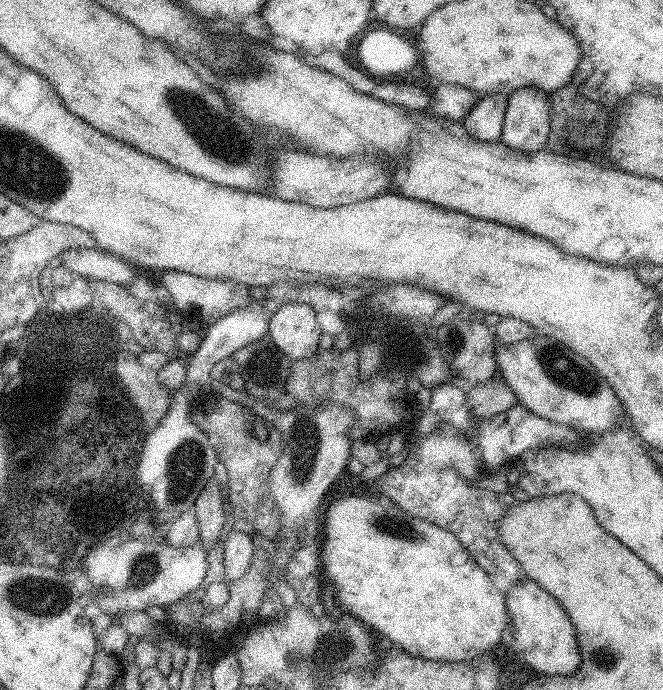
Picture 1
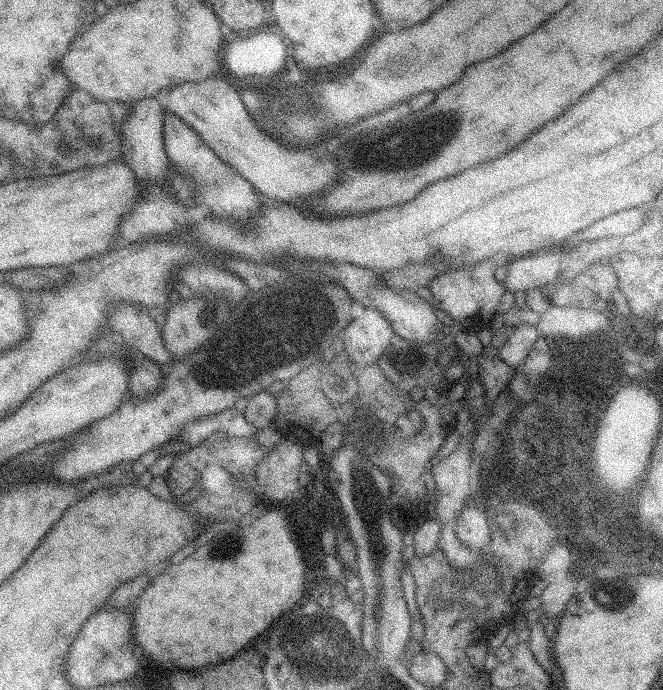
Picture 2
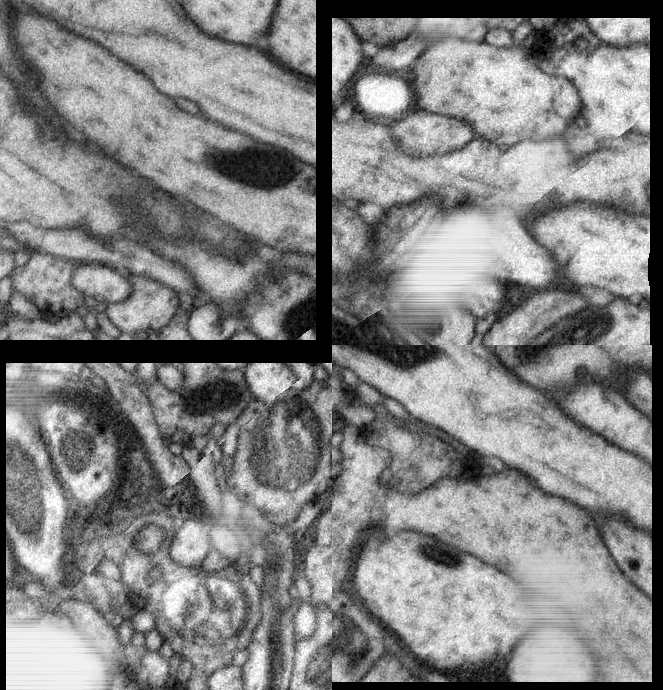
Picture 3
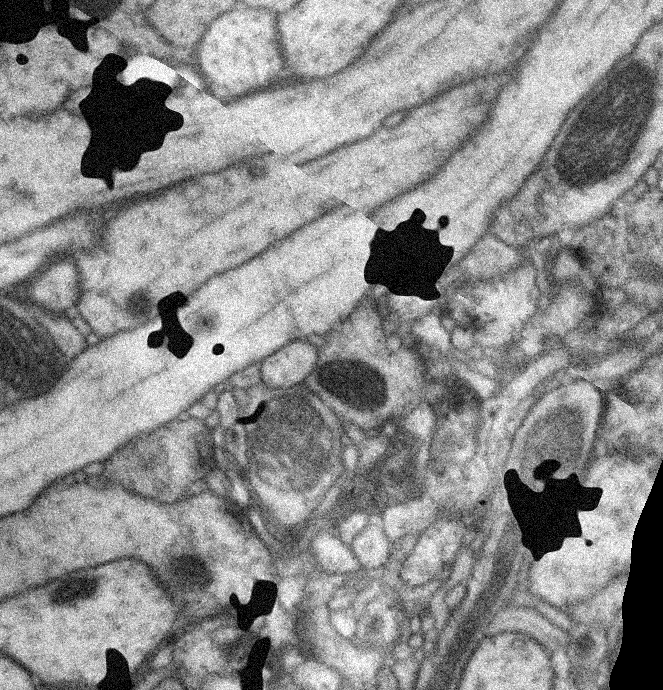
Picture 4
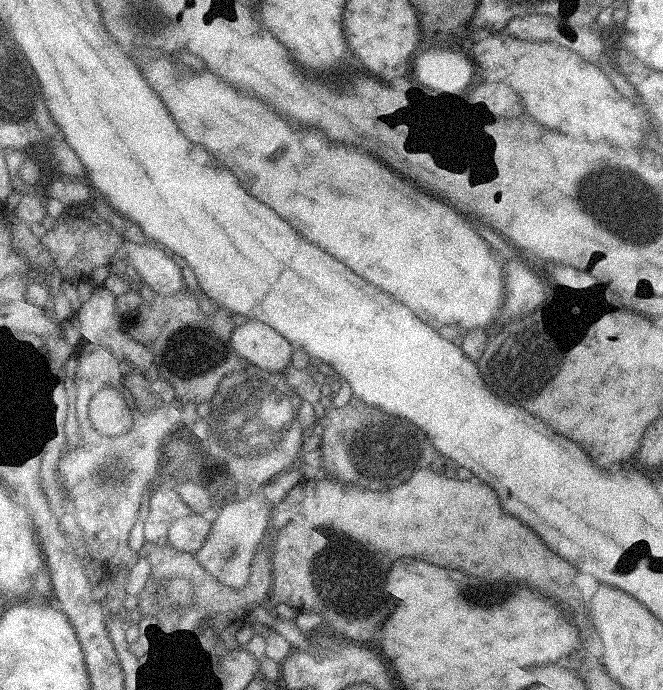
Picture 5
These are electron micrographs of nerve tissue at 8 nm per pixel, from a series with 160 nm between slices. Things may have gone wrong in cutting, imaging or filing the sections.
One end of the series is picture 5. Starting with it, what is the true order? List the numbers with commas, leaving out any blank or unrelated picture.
5, 4, 3, 2, 1

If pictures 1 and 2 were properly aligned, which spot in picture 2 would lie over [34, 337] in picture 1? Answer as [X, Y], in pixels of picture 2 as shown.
[628, 337]

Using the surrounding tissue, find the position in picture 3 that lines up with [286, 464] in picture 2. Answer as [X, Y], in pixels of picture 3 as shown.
[351, 457]

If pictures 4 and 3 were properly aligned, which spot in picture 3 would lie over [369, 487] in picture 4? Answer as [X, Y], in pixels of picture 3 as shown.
[209, 485]

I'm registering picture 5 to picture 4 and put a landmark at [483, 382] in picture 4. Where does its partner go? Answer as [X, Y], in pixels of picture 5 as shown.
[79, 354]

